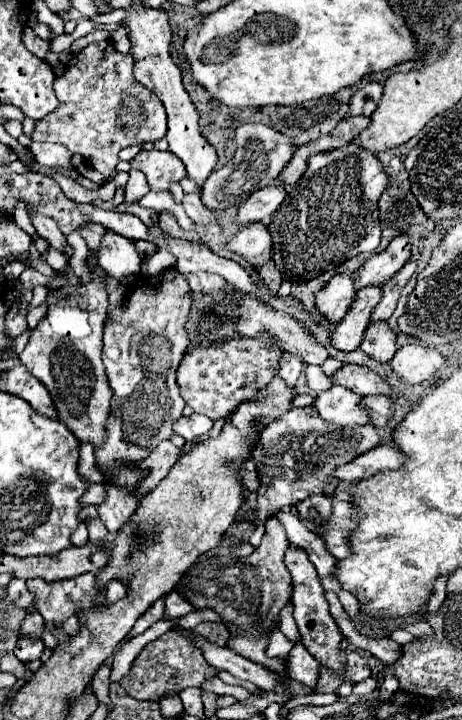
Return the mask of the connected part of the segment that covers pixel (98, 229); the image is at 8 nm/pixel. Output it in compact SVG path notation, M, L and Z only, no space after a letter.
M88 222L88 224L84 224L84 226L80 228L80 234L82 234L82 238L86 240L86 244L88 244L88 248L90 248L92 252L100 250L100 240L102 240L102 234L104 234L104 226L102 226L102 224Z

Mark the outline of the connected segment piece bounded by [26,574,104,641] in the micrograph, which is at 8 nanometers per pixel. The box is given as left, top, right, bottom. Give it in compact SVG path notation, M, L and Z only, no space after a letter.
M80 574L72 580L26 580L28 590L34 594L34 608L44 616L46 626L59 641L68 641L70 636L56 632L54 624L66 620L68 616L76 614L78 610L88 608L94 600L104 598L104 592L96 590L96 576L94 574Z

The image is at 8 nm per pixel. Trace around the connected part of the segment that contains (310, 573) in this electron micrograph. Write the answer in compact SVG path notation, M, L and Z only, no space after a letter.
M292 544L292 552L286 552L284 562L292 574L292 584L294 584L294 592L292 592L292 604L294 604L294 620L298 624L298 632L302 636L302 644L306 646L306 650L318 660L320 666L326 666L328 670L332 670L334 674L344 674L346 670L346 654L342 650L342 632L336 626L336 622L330 616L328 610L328 602L324 598L324 588L318 580L316 568L312 568L308 554L302 548L296 548Z

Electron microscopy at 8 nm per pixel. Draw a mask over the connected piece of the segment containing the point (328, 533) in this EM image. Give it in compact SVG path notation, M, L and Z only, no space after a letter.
M348 500L334 502L328 522L318 528L318 536L324 540L326 550L334 558L346 558L346 554L350 554L346 536L352 528L356 528L356 520L356 512Z

